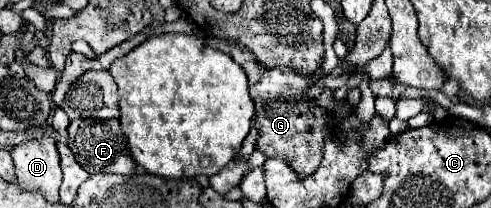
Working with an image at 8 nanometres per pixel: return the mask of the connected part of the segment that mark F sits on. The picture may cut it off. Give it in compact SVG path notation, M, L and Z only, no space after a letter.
M79 118L73 120L67 128L69 148L75 154L75 160L89 172L109 172L109 174L133 174L135 162L129 156L125 138L119 128L119 120L97 120L97 118Z

